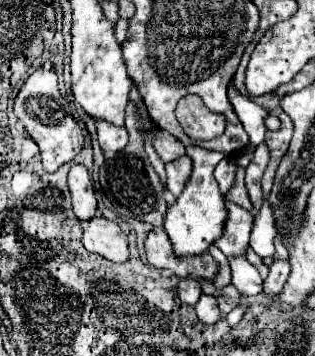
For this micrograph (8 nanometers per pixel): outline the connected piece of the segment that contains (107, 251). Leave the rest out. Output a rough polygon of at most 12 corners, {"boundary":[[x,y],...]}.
{"boundary":[[105,217],[87,221],[81,241],[109,261],[127,261],[127,237]]}

